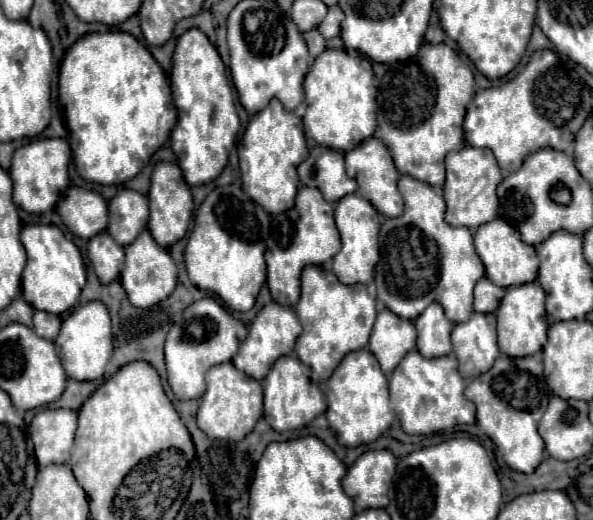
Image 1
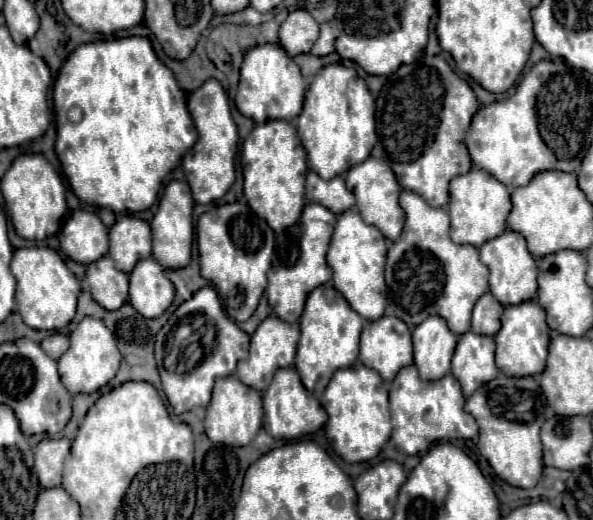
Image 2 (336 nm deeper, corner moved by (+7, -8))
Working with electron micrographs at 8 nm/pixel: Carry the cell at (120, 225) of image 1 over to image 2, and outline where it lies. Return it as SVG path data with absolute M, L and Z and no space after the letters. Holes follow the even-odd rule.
M121 216L109 228L109 256L121 272L129 274L139 260L151 256L149 224L133 216Z

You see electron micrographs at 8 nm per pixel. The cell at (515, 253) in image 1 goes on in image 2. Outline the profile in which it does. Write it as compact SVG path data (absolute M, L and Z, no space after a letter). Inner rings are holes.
M505 230L501 236L489 240L489 244L483 244L479 252L481 252L481 262L489 268L489 286L497 302L509 306L533 300L537 296L537 262L529 254L525 238L519 232Z

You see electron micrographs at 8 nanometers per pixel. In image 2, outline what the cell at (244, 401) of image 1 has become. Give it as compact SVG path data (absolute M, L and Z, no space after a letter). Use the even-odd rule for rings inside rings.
M235 376L217 378L213 398L207 406L205 416L205 434L215 444L227 444L227 446L247 446L255 434L261 428L263 420L263 406L261 406L261 394L245 384L241 384Z

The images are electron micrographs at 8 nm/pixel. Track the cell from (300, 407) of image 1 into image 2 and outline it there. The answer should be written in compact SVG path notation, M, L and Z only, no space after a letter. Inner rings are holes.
M295 368L277 370L277 376L273 376L273 384L269 384L263 394L263 408L263 428L279 440L293 440L305 434L313 434L327 422L327 412L319 404L319 400L301 384L301 378L297 376Z

